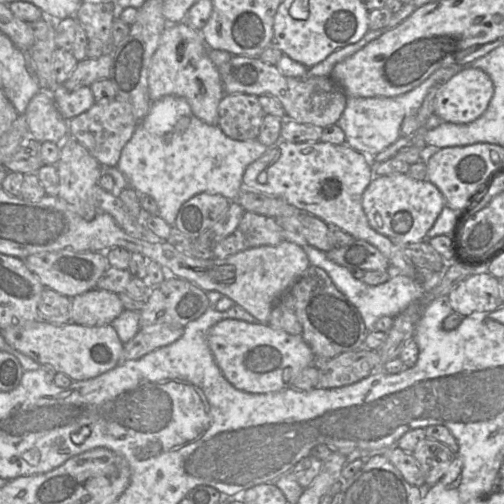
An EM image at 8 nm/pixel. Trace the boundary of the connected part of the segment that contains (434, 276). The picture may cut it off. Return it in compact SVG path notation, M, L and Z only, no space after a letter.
M283 229L283 239L300 246L306 253L310 265L320 267L327 272L335 286L358 308L368 331L375 331L373 330L373 326L380 317L390 316L394 318L403 312L411 302L419 299L425 292L437 286L444 274L444 270L431 271L418 269L419 280L397 274L390 277L385 283L368 285L363 280L354 278L348 268L330 261L326 257L325 252L309 245L299 234Z

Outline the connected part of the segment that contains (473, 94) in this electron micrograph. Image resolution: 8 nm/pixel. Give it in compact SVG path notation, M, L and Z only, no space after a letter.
M464 67L439 84L434 98L434 114L444 122L472 122L486 111L493 94L494 85L486 72Z

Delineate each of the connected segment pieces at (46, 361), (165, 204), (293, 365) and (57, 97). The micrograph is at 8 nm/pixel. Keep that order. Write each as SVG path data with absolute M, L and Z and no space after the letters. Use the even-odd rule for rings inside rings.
M37 321L1 329L6 343L40 365L51 365L73 381L95 378L121 363L123 343L110 325L88 327L79 324L52 324Z
M167 95L151 103L150 109L138 123L132 138L123 147L117 167L126 176L129 186L140 195L151 196L158 207L158 216L173 225L181 205L200 194L219 194L234 200L244 188L242 177L246 167L261 157L268 147L257 139L238 141L226 136L218 125L209 125L192 114L190 105L181 97ZM182 117L189 117L185 130L176 131L175 125Z
M225 319L210 328L207 343L223 376L248 393L270 393L292 387L298 374L316 358L301 336L272 328L268 323Z
M62 85L50 92L58 110L66 120L86 112L96 103L89 86L69 91Z

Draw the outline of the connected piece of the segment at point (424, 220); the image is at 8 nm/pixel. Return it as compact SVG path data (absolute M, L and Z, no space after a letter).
M405 173L374 176L362 195L369 225L393 240L420 242L446 206L442 192L429 180L416 180Z

